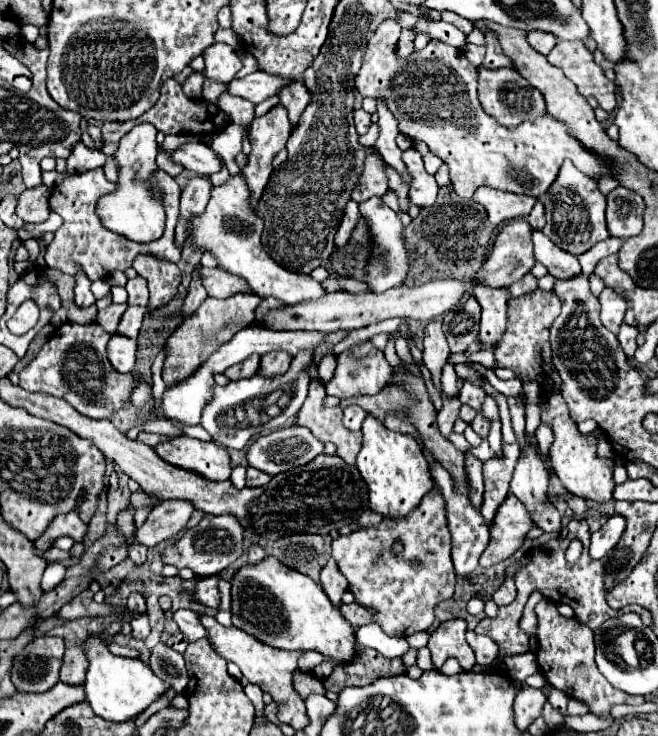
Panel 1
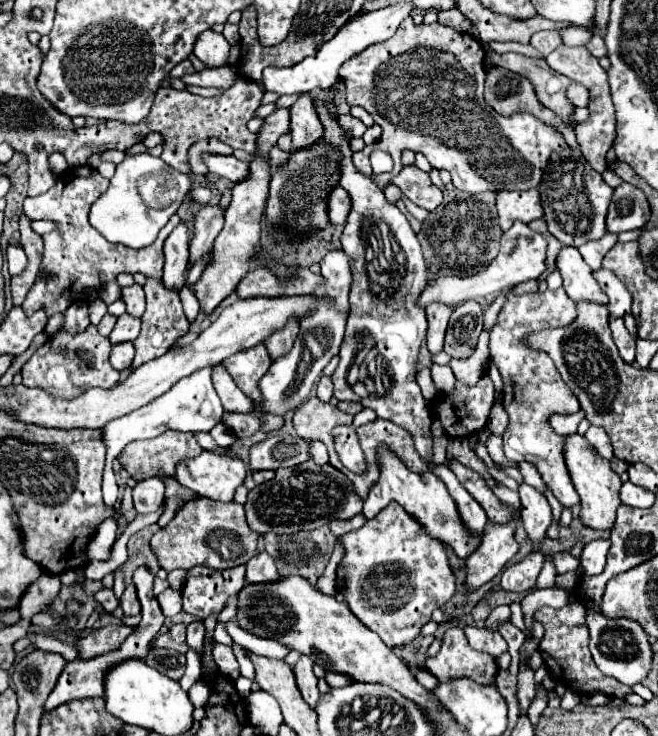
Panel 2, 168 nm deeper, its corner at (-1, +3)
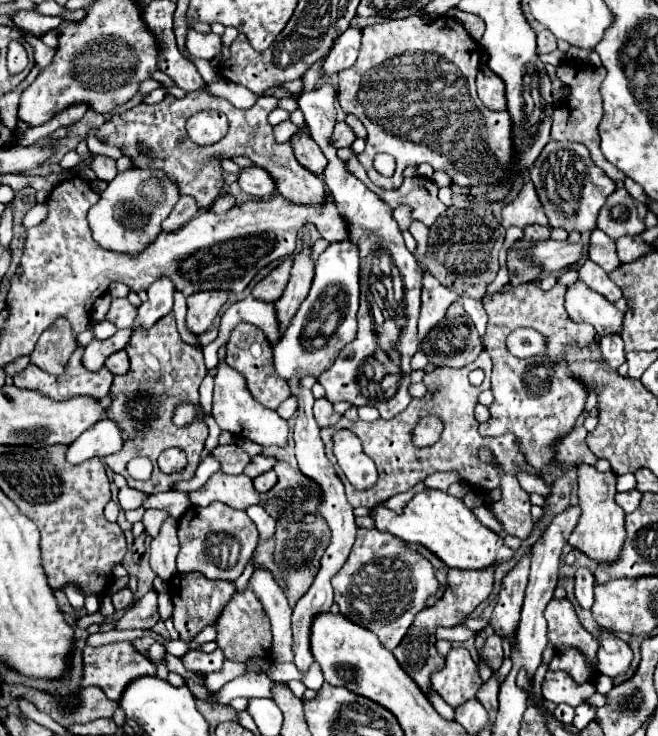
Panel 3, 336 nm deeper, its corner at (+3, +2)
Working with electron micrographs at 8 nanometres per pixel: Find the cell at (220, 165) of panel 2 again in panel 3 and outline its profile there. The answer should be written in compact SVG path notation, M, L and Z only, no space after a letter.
M258 166L246 168L246 170L242 170L238 180L240 180L242 190L252 194L252 196L264 198L264 196L276 194L276 184L274 184L272 176L264 168L258 168Z

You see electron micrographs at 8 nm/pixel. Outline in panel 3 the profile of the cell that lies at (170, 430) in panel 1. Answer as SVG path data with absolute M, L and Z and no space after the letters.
M236 444L218 446L212 454L220 460L222 472L226 474L242 474L242 470L246 468L246 452Z

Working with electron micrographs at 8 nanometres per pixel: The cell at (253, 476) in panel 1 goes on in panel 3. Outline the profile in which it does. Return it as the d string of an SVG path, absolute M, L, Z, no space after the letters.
M270 470L270 472L264 472L262 476L254 478L254 488L256 488L260 494L266 494L276 482L278 482L278 476L276 476L274 470Z

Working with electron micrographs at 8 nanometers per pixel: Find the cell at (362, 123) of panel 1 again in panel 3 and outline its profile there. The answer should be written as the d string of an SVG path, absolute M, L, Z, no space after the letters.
M338 122L334 132L332 132L332 138L330 138L330 144L334 148L348 148L352 142L354 142L354 132L348 128L346 122Z

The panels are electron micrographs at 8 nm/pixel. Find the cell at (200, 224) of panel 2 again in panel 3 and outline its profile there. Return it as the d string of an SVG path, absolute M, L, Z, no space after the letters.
M222 194L222 196L216 200L216 204L210 208L210 212L214 212L214 214L224 214L224 212L228 212L234 204L236 204L236 198L234 198L232 194Z

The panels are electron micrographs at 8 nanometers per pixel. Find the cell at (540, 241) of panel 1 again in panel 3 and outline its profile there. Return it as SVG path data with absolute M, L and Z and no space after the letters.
M582 282L568 286L566 310L574 322L592 324L598 336L622 332L624 314L612 302L604 300L604 296L588 290Z

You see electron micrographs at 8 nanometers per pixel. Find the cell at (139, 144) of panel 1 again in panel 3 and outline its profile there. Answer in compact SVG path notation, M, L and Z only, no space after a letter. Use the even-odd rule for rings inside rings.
M130 168L122 174L118 174L108 188L100 194L98 204L94 204L88 212L88 222L90 222L90 230L94 240L112 252L120 252L120 254L140 254L144 252L152 240L156 240L156 236L162 230L162 222L166 220L166 216L172 212L174 204L178 202L180 194L176 192L174 184L170 184L168 178L164 178L162 172L152 172L152 170L140 170L140 168ZM150 178L158 178L162 188L164 188L164 200L158 204L152 204L148 198L144 198L140 194L140 188L146 180Z

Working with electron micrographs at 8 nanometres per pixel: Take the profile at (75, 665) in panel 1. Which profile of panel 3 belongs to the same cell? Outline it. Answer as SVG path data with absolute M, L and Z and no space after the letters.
M152 590L152 592L144 594L134 606L130 606L126 610L126 614L120 618L116 628L118 630L126 630L126 628L148 630L158 620L160 620L160 614L158 614L158 594Z

